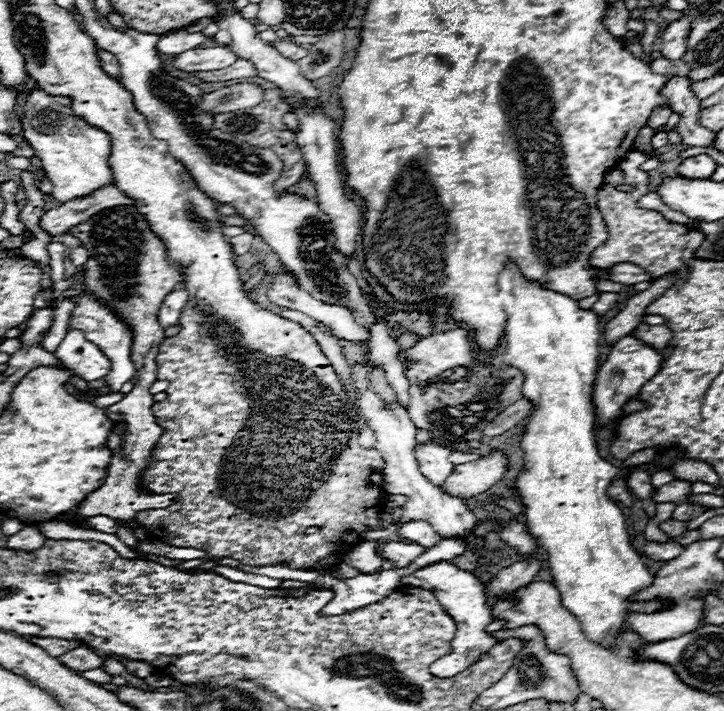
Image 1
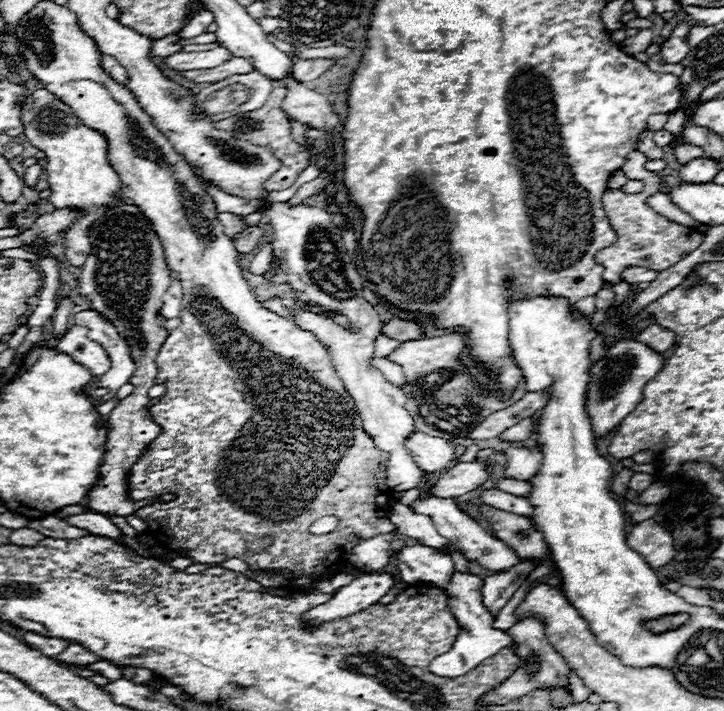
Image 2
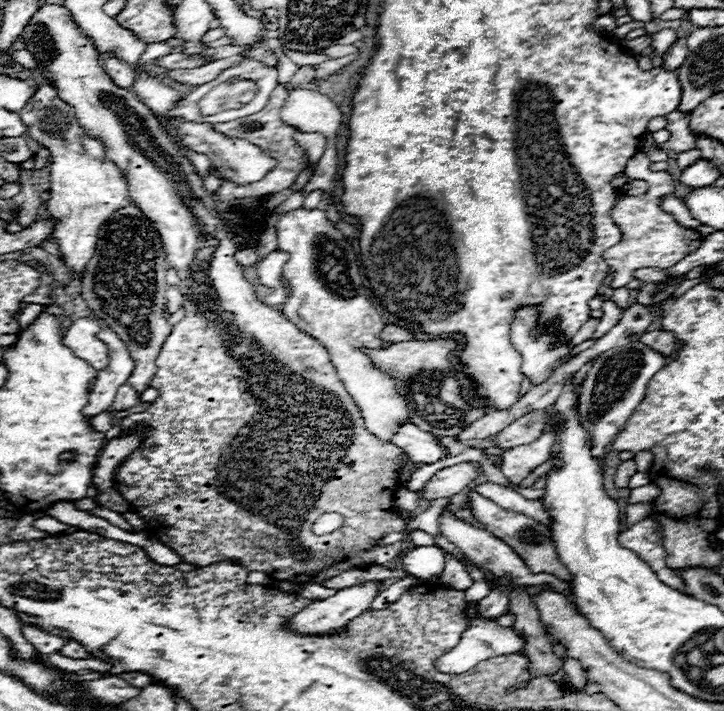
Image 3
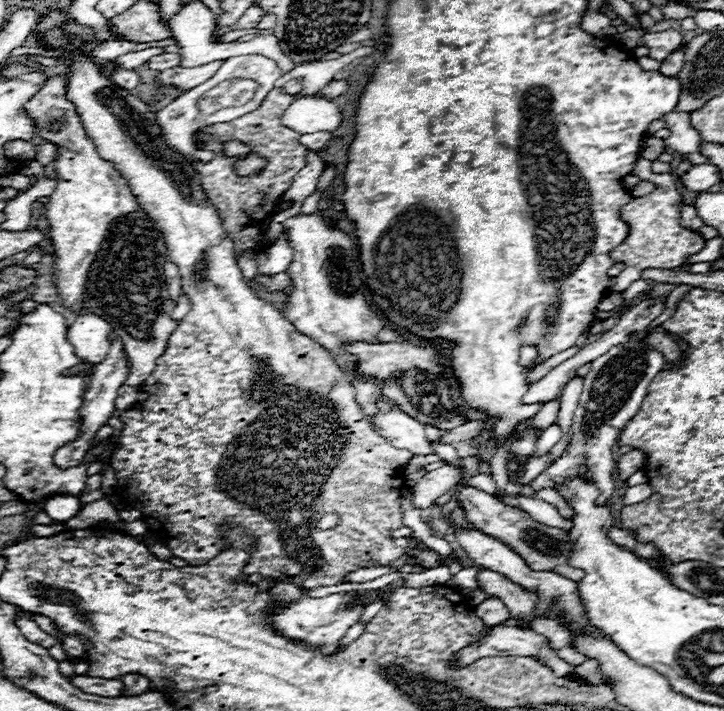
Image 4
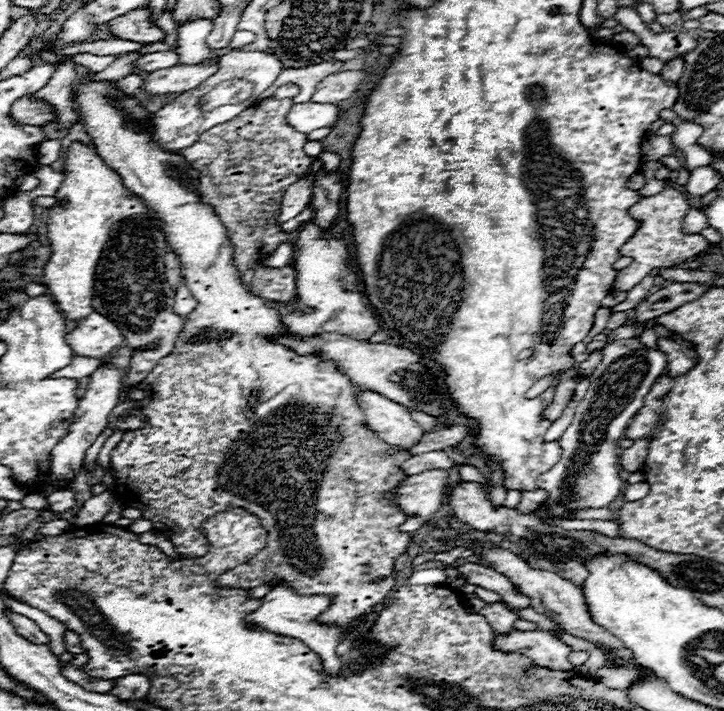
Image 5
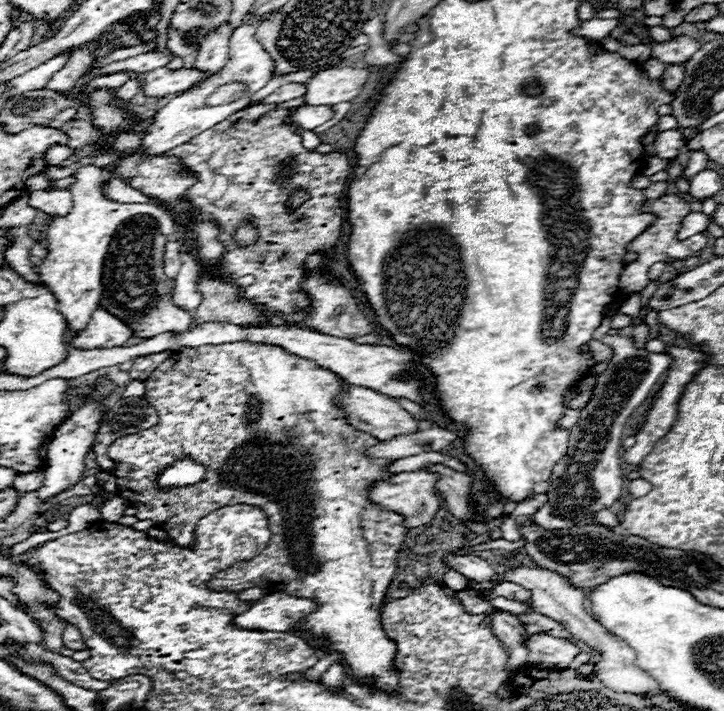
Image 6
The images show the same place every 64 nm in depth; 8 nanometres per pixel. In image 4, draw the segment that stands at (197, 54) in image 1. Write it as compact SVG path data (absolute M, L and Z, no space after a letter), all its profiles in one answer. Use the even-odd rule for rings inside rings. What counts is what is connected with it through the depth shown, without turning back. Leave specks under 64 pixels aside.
M162 52L146 62L146 66L150 70L166 70L166 68L172 68L178 64L180 64L180 54L176 54L176 52Z

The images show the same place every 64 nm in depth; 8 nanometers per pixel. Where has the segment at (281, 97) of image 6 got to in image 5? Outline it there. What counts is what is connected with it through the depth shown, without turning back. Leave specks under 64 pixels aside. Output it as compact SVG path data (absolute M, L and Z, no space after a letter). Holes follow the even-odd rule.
M285 84L280 86L276 92L274 92L274 98L294 98L300 92L300 86L298 84Z

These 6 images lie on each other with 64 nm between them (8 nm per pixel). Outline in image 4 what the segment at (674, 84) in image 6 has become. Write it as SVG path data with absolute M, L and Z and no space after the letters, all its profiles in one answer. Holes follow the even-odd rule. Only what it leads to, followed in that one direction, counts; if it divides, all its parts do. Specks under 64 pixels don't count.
M676 50L676 52L672 52L672 54L662 62L660 72L662 72L664 76L678 76L678 72L682 70L682 66L684 66L684 50Z

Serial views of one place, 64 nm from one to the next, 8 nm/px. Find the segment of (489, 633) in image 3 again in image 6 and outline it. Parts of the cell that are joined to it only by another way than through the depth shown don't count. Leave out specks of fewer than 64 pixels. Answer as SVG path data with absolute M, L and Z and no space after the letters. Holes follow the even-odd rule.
M548 634L530 636L526 646L532 654L532 664L548 670L562 670L572 664L572 660L582 652L578 642L566 638L554 638Z

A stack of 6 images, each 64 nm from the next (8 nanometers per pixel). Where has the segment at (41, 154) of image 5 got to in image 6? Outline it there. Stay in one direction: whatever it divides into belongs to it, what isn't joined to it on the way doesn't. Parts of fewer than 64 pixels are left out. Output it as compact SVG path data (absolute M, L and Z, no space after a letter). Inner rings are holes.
M52 146L52 148L48 150L48 154L46 154L46 160L48 160L48 164L58 166L60 162L64 162L66 158L70 158L70 156L78 154L78 152L80 152L78 148L68 148L68 146Z

